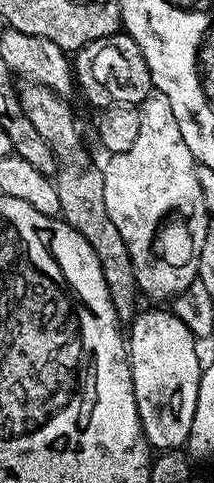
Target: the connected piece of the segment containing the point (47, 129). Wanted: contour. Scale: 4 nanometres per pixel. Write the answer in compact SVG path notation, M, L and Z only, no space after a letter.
M25 81L19 87L20 107L26 112L26 120L38 128L38 136L46 140L49 151L56 155L58 169L54 175L60 214L63 221L75 228L79 234L86 236L90 248L98 256L98 264L102 264L102 276L106 276L106 288L110 292L110 300L121 320L128 320L137 313L136 265L128 251L126 240L118 228L114 228L114 220L110 220L110 212L106 212L106 196L104 195L104 175L101 167L91 166L84 162L88 154L80 143L80 134L76 131L76 118L67 106L65 99L37 82Z

